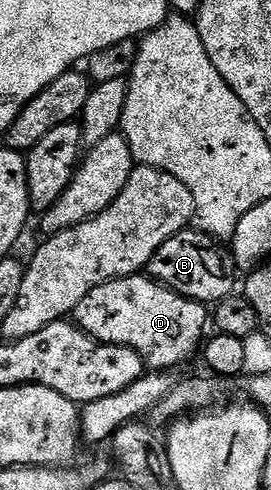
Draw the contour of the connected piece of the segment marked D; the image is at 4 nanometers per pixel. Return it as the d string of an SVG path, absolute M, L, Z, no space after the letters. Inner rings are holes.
M145 274L124 276L95 286L91 294L79 302L75 313L77 327L92 340L135 350L149 370L177 370L196 352L198 355L207 336L205 320L207 324L206 305L172 292Z

